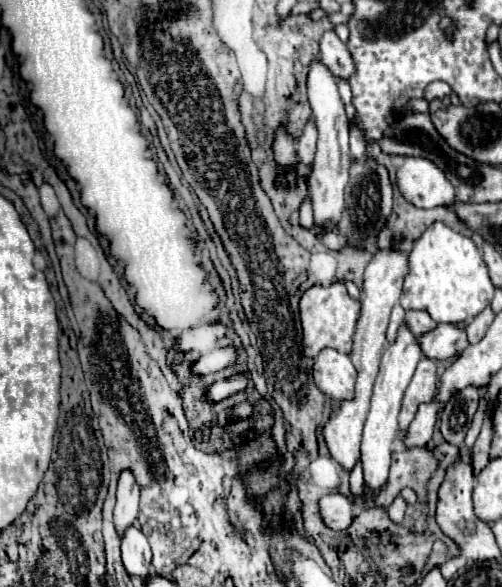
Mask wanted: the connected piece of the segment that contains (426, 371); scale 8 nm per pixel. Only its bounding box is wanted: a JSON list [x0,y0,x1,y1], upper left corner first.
[400,359,438,439]

